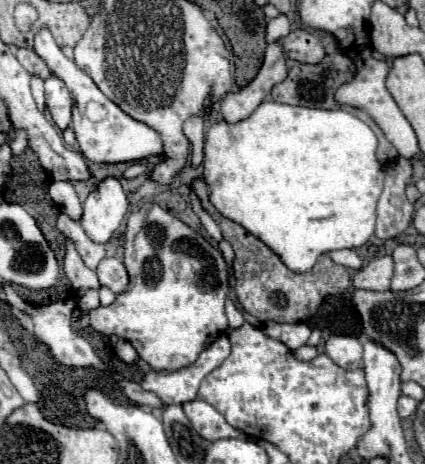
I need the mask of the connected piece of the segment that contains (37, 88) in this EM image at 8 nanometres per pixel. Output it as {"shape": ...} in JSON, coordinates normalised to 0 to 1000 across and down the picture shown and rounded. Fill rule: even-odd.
{"shape":[[[75,166],[75,205],[80,205],[80,218],[89,226],[94,239],[108,235],[108,222],[104,222],[104,175],[94,166]]]}

